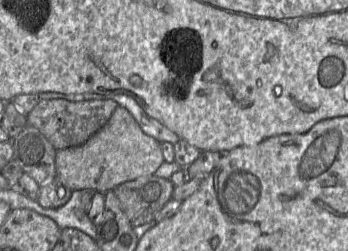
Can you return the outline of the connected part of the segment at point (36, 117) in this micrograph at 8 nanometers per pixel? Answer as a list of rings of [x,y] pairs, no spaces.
[[[64,99],[40,100],[26,115],[27,124],[35,127],[55,150],[84,144],[102,128],[119,105],[112,99],[68,101]]]

